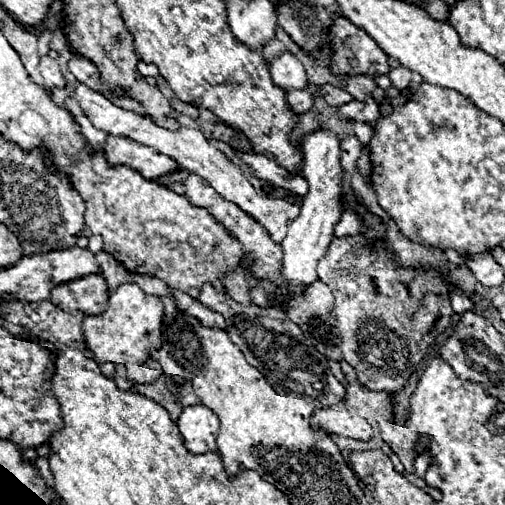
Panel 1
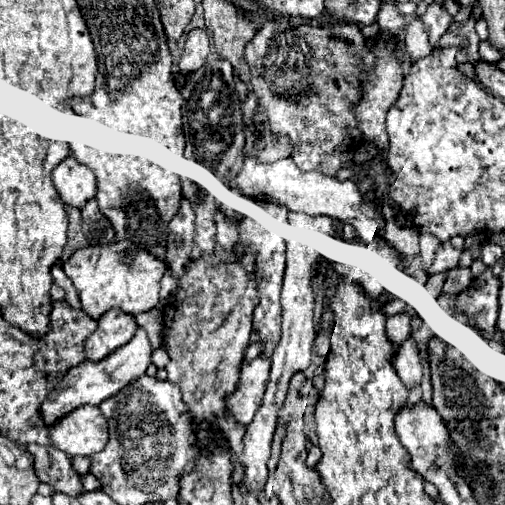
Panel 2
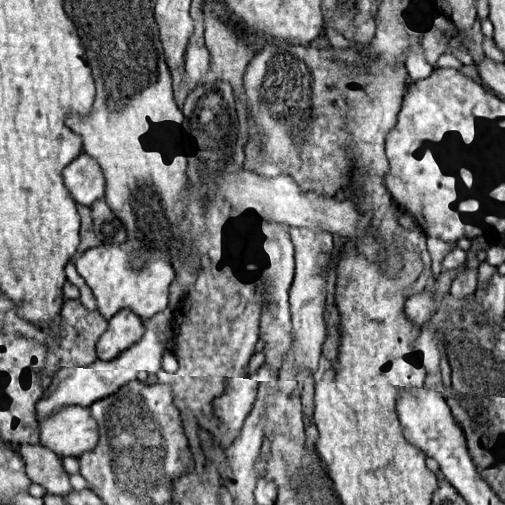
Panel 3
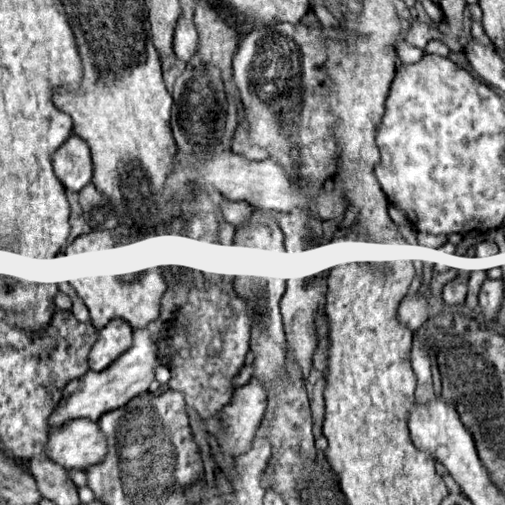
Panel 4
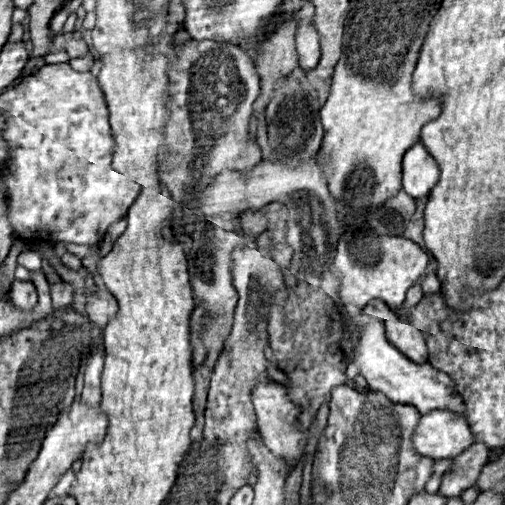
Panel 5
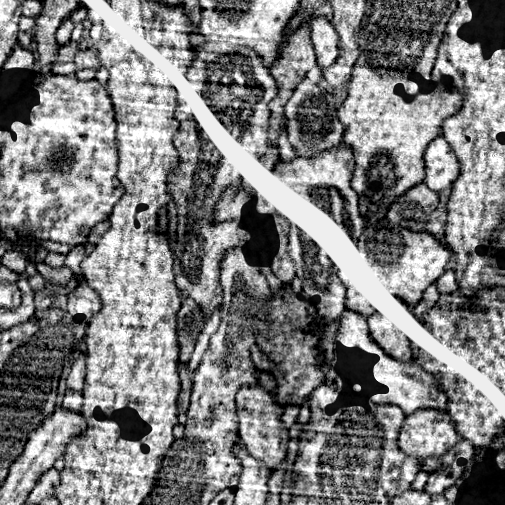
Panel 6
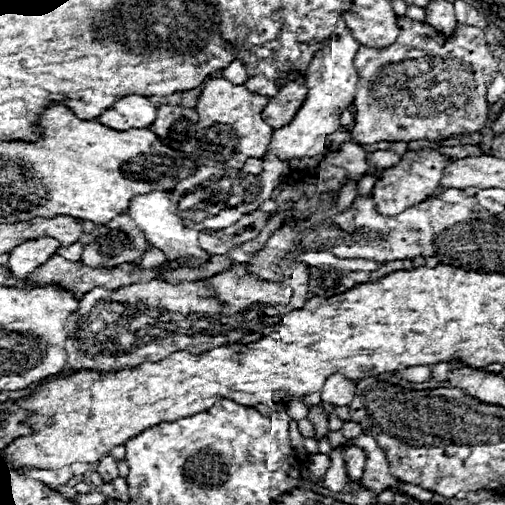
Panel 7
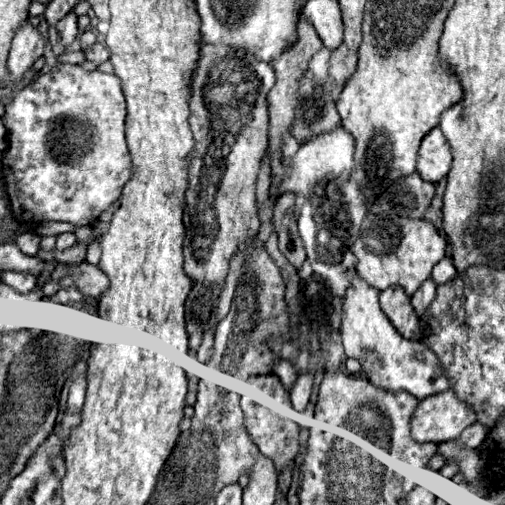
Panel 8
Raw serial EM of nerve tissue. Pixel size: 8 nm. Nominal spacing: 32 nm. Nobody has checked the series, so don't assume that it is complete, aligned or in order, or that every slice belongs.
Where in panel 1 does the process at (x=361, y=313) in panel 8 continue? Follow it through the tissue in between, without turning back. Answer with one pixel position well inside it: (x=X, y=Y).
(x=30, y=279)

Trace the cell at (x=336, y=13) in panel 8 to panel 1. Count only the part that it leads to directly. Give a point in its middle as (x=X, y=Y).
(x=349, y=423)

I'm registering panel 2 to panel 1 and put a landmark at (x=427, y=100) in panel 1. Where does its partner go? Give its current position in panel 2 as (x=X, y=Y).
(x=494, y=215)

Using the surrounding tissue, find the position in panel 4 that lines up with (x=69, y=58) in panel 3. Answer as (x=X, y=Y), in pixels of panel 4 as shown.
(x=58, y=36)

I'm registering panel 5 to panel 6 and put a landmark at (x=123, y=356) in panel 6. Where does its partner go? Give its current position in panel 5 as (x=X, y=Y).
(x=140, y=356)

